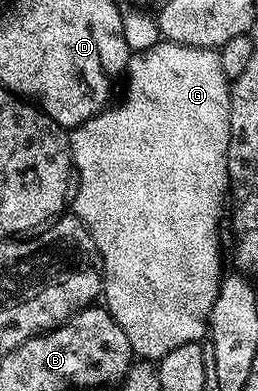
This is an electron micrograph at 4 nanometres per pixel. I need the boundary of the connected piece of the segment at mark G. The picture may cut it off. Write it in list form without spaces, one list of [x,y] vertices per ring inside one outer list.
[[[160,42],[143,52],[134,53],[127,61],[127,93],[123,101],[114,108],[108,106],[93,118],[89,118],[78,128],[69,132],[71,141],[71,163],[77,173],[79,189],[73,192],[73,212],[81,223],[87,227],[93,242],[99,251],[103,265],[102,303],[107,312],[125,330],[129,346],[136,357],[144,361],[157,362],[169,350],[202,341],[209,332],[209,317],[213,302],[219,293],[221,271],[219,272],[219,219],[224,219],[223,200],[229,196],[227,178],[227,151],[229,150],[229,114],[231,113],[231,84],[227,75],[221,70],[221,58],[214,48],[198,48],[188,44]]]

